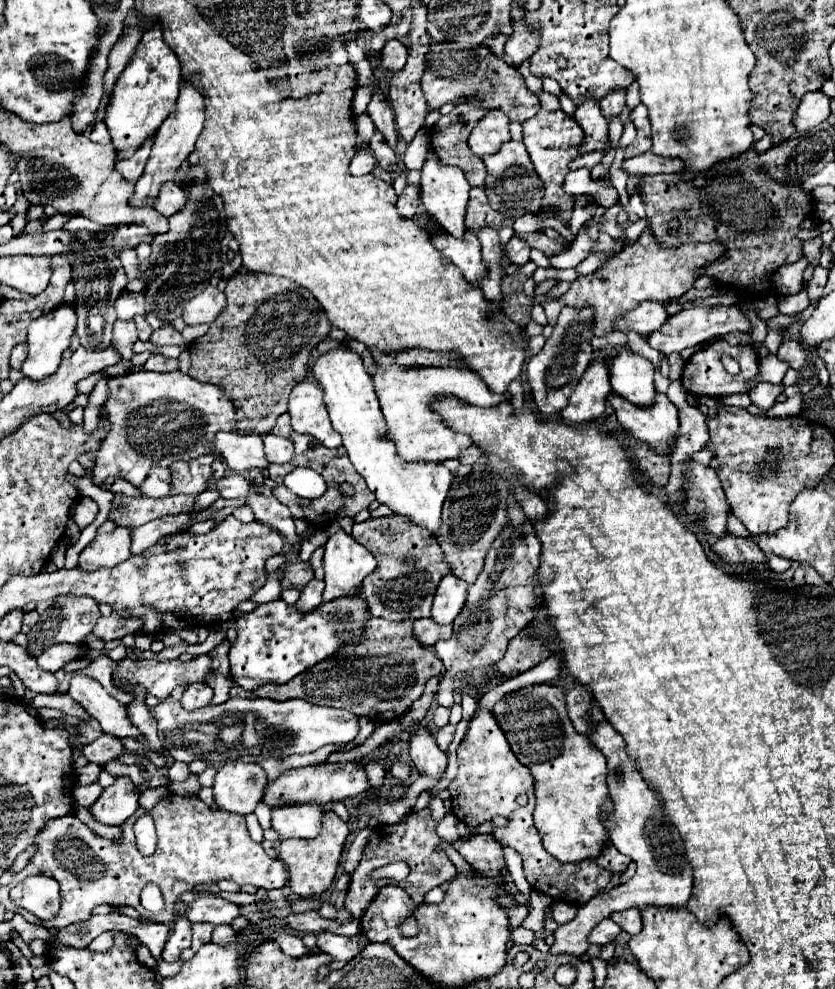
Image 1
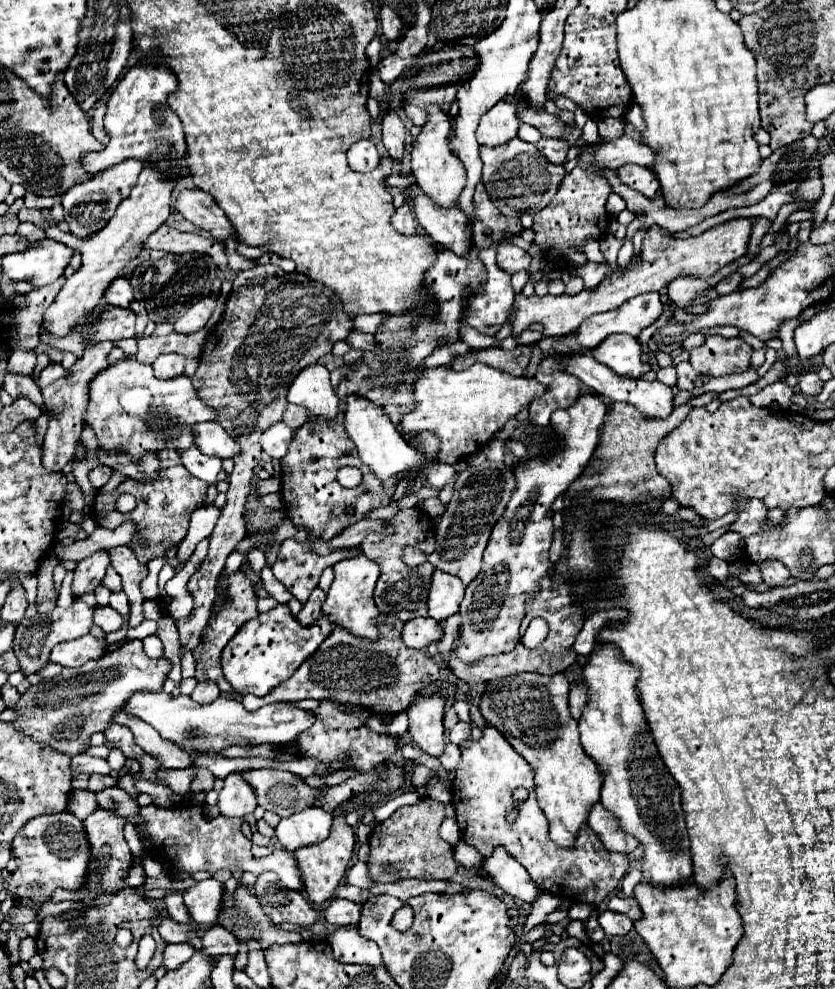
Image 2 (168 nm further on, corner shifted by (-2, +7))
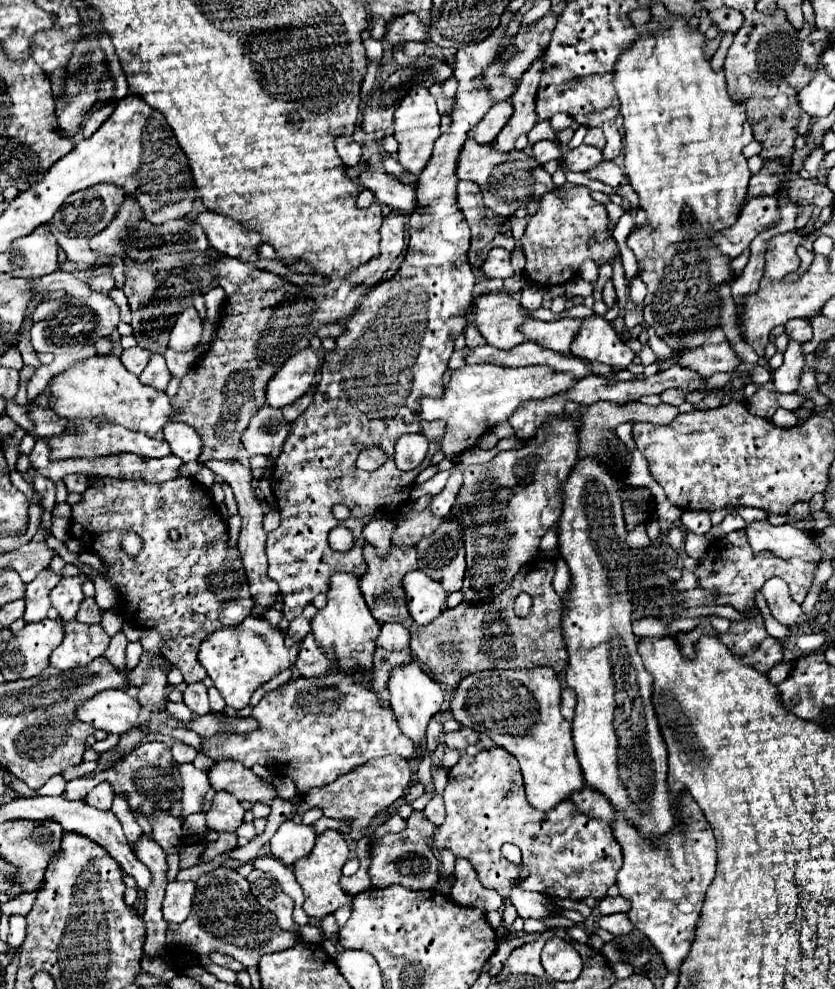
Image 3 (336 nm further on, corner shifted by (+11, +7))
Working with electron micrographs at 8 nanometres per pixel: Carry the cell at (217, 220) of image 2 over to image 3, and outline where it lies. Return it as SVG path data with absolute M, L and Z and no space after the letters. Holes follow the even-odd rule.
M204 211L196 219L204 225L212 249L240 261L258 261L258 247L262 245L260 233L248 231L238 221L212 211Z

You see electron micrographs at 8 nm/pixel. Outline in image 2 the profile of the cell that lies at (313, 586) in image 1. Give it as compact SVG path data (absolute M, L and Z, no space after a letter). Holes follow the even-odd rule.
M315 587L309 601L303 605L303 609L297 615L301 625L311 625L313 621L317 621L317 617L321 617L321 601L325 601L325 591L321 587Z

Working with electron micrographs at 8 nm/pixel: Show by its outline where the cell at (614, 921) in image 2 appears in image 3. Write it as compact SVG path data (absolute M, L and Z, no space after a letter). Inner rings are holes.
M616 913L616 915L600 917L600 927L610 931L612 935L626 935L626 933L630 933L634 929L634 925L632 925L632 921L628 919L626 913L620 913L620 915Z

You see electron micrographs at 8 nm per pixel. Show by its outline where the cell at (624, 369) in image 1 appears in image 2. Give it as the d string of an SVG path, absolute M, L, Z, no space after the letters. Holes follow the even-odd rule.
M613 335L601 341L593 351L593 357L613 369L617 375L641 379L645 373L651 371L651 365L643 361L641 345L631 335Z

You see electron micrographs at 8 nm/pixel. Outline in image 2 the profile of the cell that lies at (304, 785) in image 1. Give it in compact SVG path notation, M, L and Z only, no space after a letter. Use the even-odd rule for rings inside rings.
M253 769L245 773L245 779L253 787L259 805L279 817L289 817L305 807L311 807L323 793L323 787L309 787L299 775L279 769Z

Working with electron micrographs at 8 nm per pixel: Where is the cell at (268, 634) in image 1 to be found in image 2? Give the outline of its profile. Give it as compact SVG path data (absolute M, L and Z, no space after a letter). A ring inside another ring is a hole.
M277 605L275 609L259 613L255 619L249 619L245 625L241 625L241 629L223 649L223 673L237 693L253 693L263 697L273 687L287 681L299 669L299 665L311 653L315 653L315 649L329 637L335 627L337 625L329 619L329 615L321 615L313 625L305 627L291 615L287 605Z

